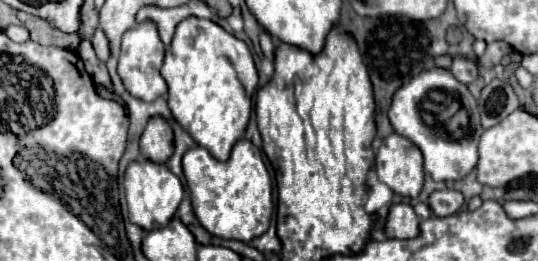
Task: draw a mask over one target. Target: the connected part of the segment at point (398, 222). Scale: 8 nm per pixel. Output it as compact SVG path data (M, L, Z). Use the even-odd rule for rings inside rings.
M394 204L388 214L386 222L386 236L388 238L416 238L420 234L420 218L416 216L410 204Z

